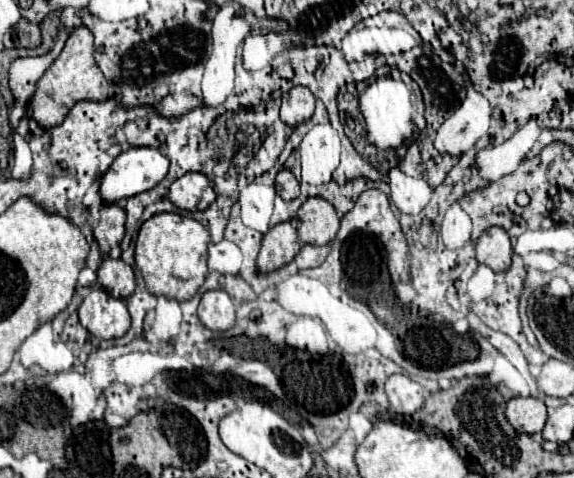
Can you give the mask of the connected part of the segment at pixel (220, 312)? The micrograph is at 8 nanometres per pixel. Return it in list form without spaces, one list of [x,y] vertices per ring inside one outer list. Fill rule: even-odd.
[[[222,289],[206,291],[202,295],[200,307],[198,307],[198,317],[212,331],[230,329],[234,325],[234,301],[232,301],[232,297]]]

